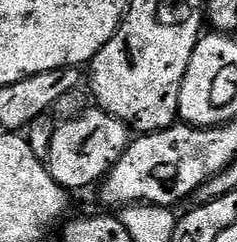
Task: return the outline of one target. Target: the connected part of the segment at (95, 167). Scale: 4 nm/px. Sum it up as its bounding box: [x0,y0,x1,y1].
[47,109,131,189]

